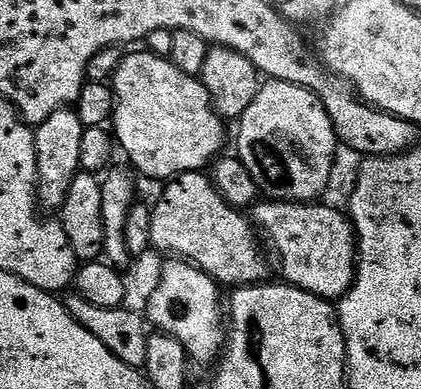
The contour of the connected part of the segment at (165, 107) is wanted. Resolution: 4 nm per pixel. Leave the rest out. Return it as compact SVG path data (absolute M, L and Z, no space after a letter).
M128 52L113 76L113 137L118 148L120 145L127 152L126 160L136 174L144 173L158 183L166 183L181 173L206 170L224 152L224 118L211 105L209 91L200 78L177 71L166 57L142 52Z

